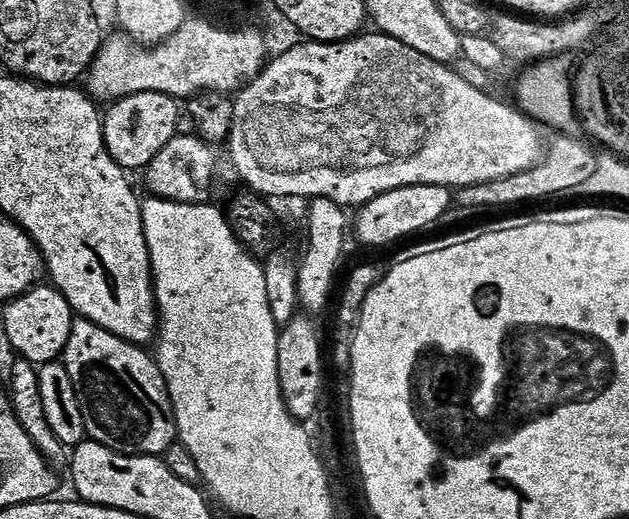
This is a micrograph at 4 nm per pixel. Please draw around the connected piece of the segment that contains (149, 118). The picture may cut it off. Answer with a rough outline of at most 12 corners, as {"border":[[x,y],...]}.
{"border":[[158,91],[129,95],[103,119],[105,148],[140,172],[179,133],[183,107]]}

